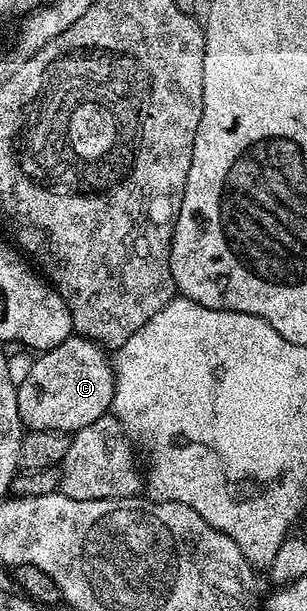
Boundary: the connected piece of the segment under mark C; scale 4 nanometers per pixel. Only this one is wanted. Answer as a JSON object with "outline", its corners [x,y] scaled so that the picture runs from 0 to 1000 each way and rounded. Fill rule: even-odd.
{"outline":[[[244,547],[189,566],[134,574],[104,591],[98,612],[52,630],[59,661],[91,694],[228,700],[238,707],[355,679],[375,643],[378,610],[355,578],[303,556]]]}

